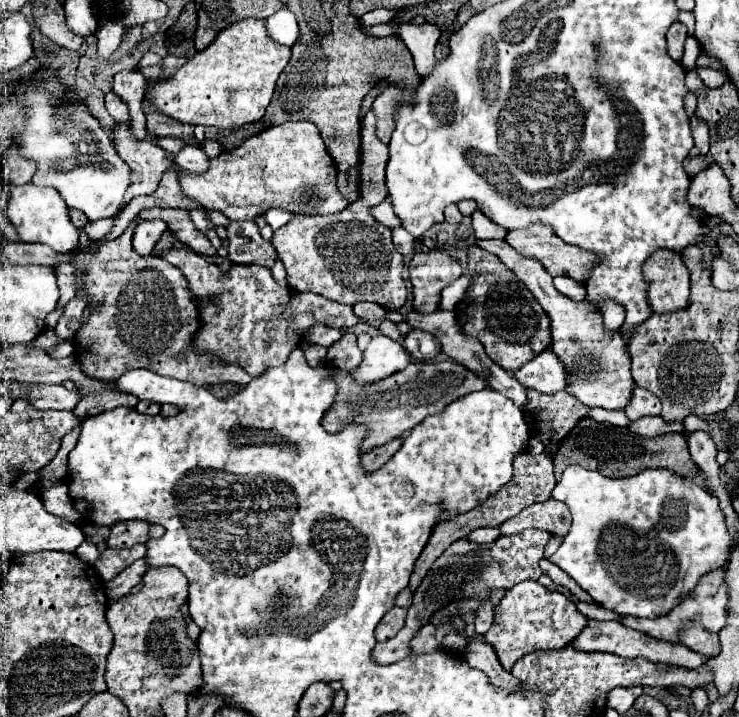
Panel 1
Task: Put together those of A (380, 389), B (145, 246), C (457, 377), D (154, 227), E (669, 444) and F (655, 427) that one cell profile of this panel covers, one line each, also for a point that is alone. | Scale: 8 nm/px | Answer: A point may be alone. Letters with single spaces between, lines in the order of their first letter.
A C
B D
E
F

